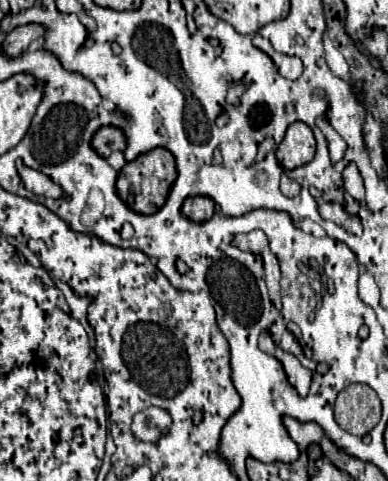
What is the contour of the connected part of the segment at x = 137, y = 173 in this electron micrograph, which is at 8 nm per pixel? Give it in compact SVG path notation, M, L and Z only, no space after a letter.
M154 149L150 153L142 153L138 155L134 161L126 163L122 169L120 169L120 175L118 175L118 183L116 183L116 189L118 189L118 195L120 199L134 211L138 213L144 213L144 215L152 215L156 213L168 199L168 193L174 185L178 177L178 171L176 171L176 161L174 161L174 155L168 151L168 149Z

